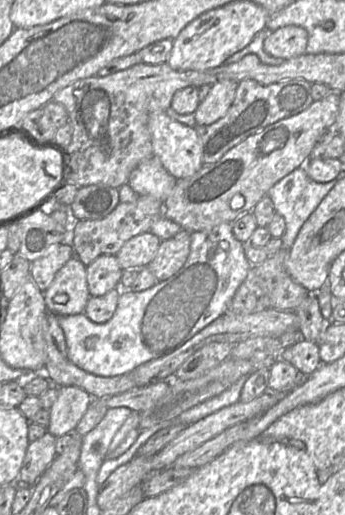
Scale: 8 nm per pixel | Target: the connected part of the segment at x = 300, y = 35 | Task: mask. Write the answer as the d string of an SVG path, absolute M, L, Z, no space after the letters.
M288 25L268 32L263 48L273 57L288 60L306 53L307 43L308 33L304 28Z

